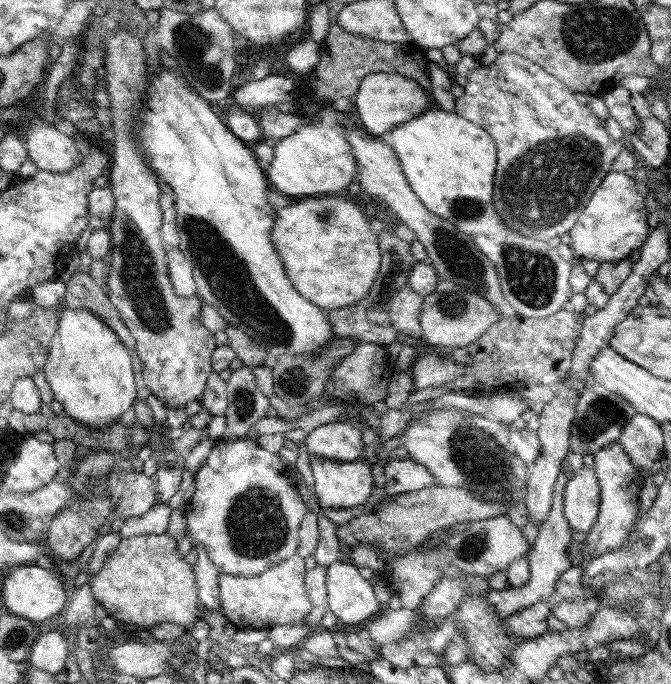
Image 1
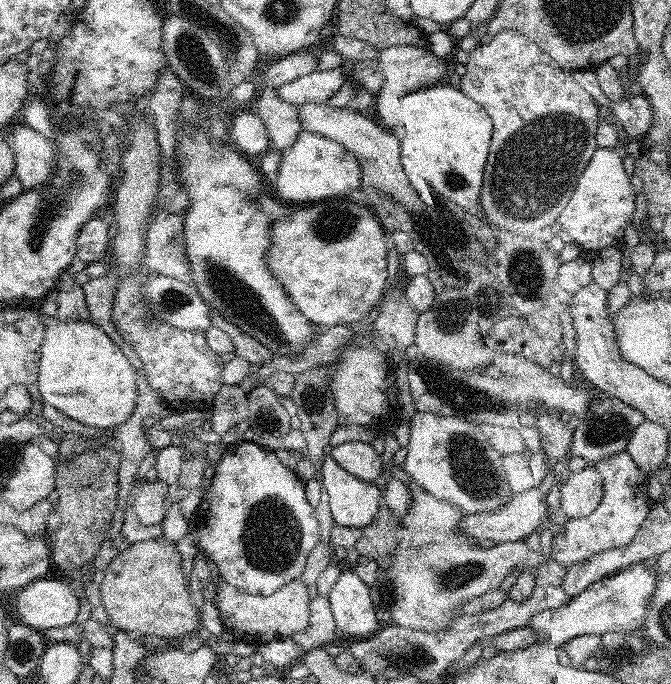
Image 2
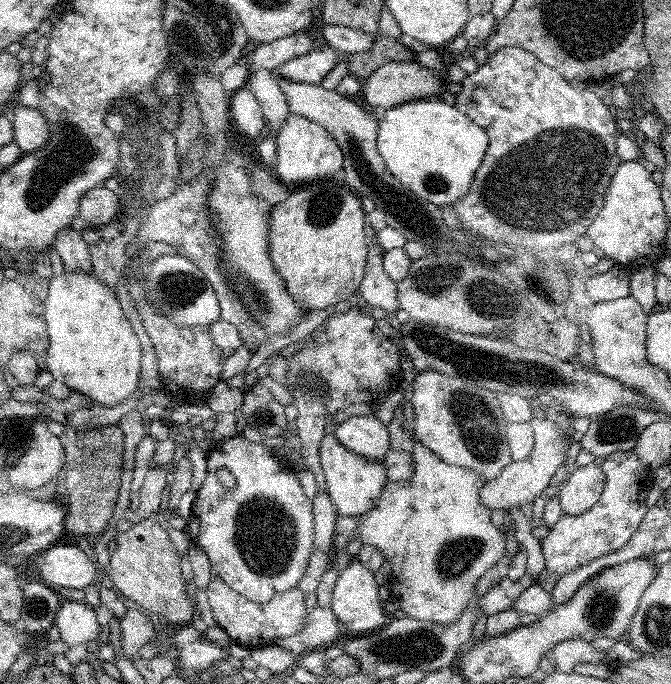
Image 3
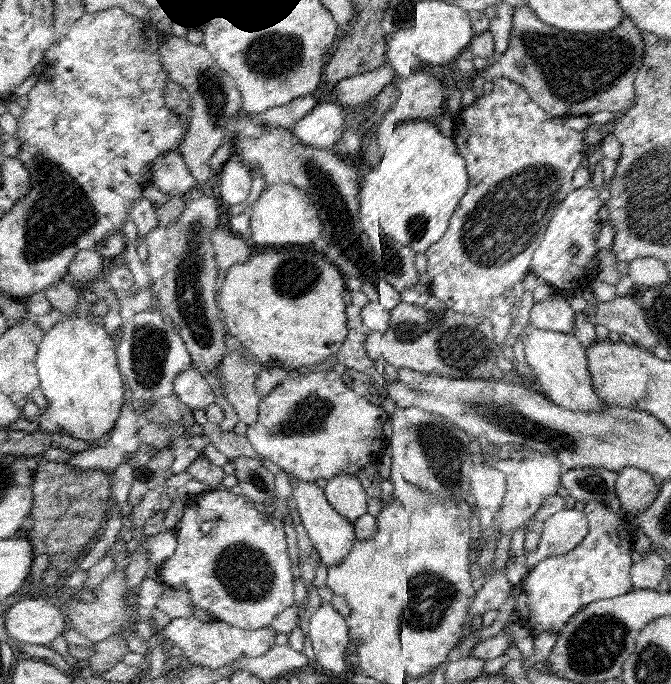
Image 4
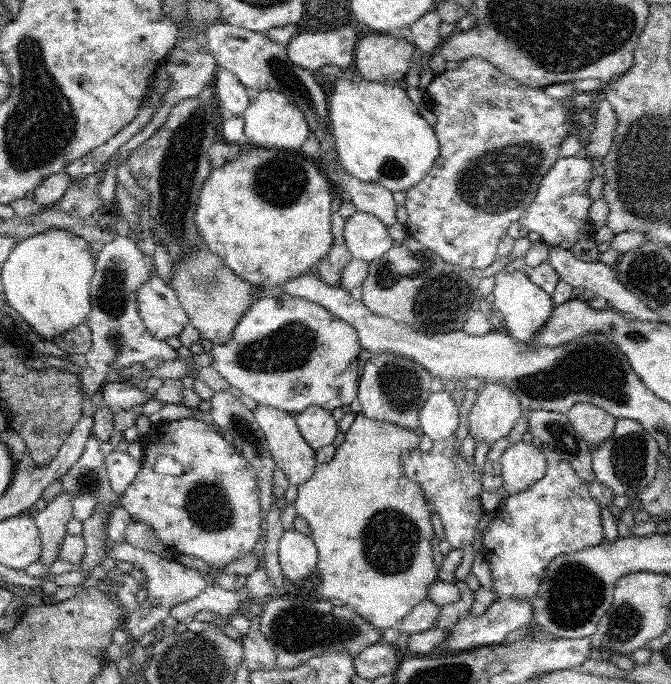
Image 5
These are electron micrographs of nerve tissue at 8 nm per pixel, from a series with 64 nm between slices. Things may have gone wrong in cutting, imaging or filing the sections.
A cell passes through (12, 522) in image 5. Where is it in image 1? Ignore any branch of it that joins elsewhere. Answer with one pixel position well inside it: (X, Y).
(30, 592)

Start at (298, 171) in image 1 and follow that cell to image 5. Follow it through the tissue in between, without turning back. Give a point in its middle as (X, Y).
(271, 120)

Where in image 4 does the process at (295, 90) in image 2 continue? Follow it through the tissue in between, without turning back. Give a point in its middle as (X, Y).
(327, 126)

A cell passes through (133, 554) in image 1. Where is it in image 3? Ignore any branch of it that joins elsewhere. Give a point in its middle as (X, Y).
(148, 572)

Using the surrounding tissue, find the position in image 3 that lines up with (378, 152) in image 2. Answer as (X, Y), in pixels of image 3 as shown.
(360, 137)

